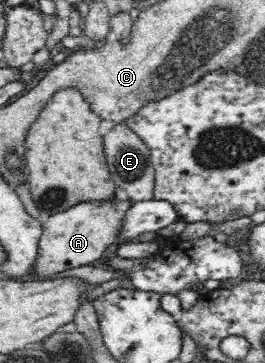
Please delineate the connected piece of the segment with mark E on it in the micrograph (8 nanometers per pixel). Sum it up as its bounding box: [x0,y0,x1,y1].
[103,123,155,202]

